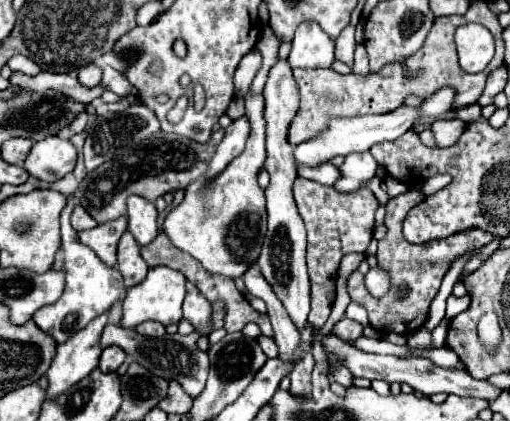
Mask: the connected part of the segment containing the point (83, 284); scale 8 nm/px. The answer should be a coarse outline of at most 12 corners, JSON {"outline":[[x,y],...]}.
{"outline":[[62,212],[66,286],[32,320],[64,342],[122,292],[122,274],[106,266]]}

